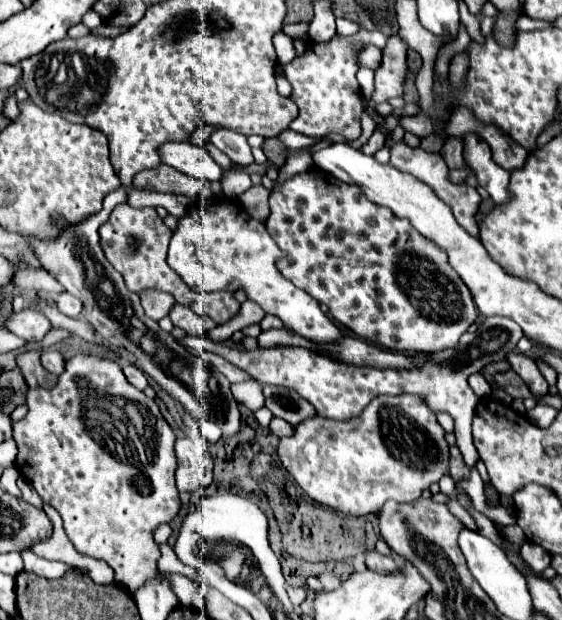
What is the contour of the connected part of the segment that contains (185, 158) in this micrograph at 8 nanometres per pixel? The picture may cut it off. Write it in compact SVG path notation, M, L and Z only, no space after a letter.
M163 143L161 163L201 181L219 181L223 177L223 169L213 157L203 147L191 143Z

